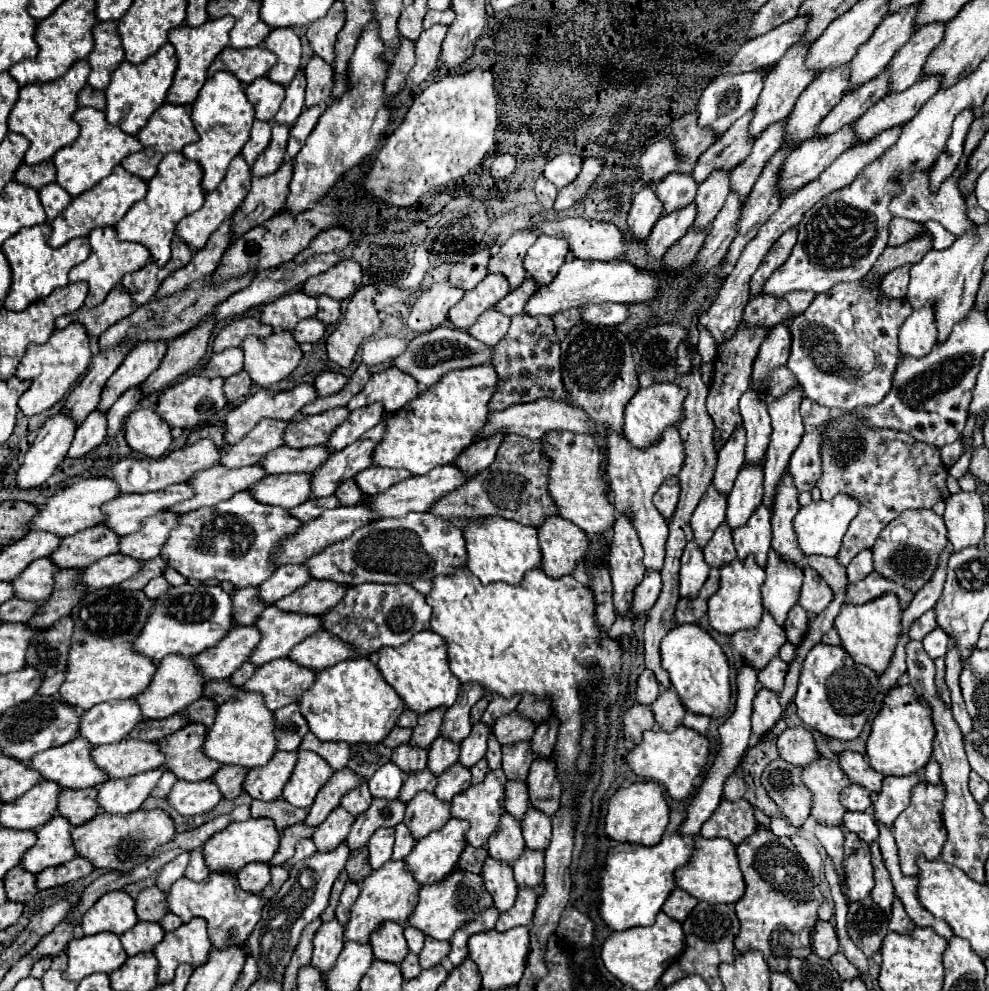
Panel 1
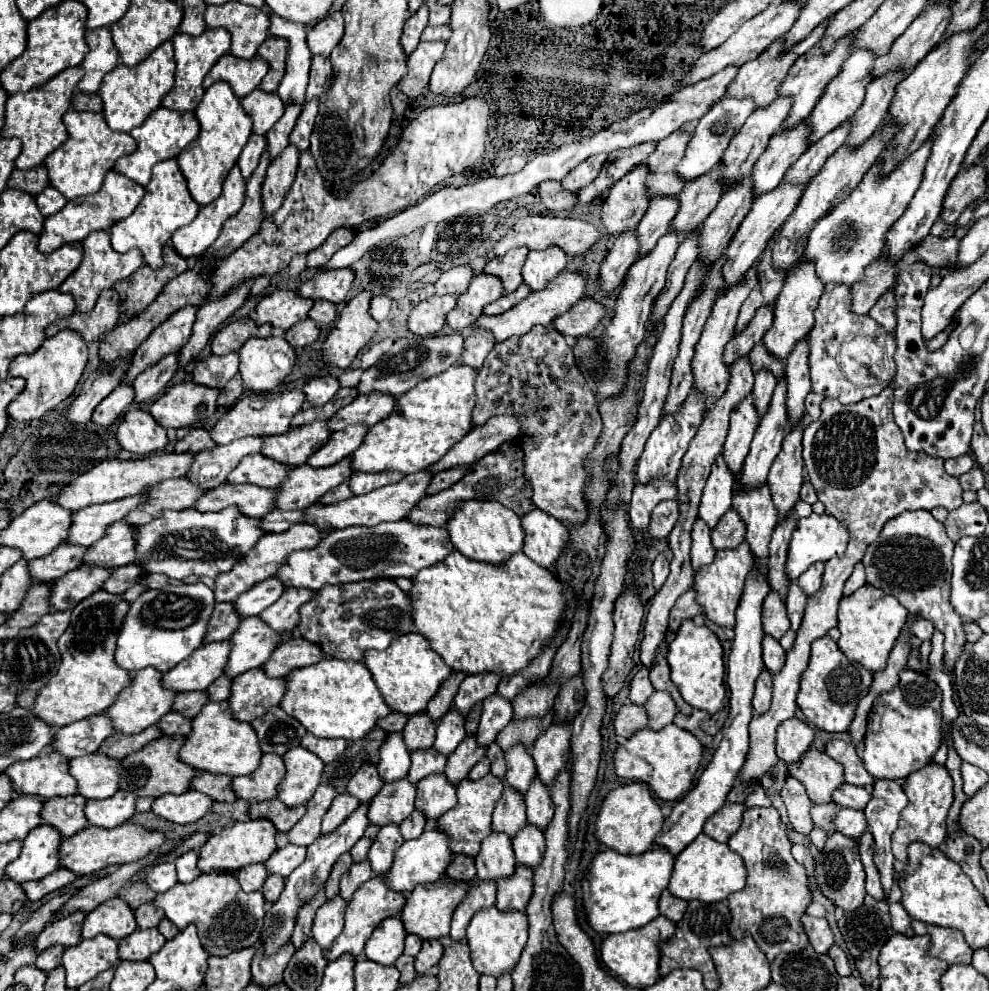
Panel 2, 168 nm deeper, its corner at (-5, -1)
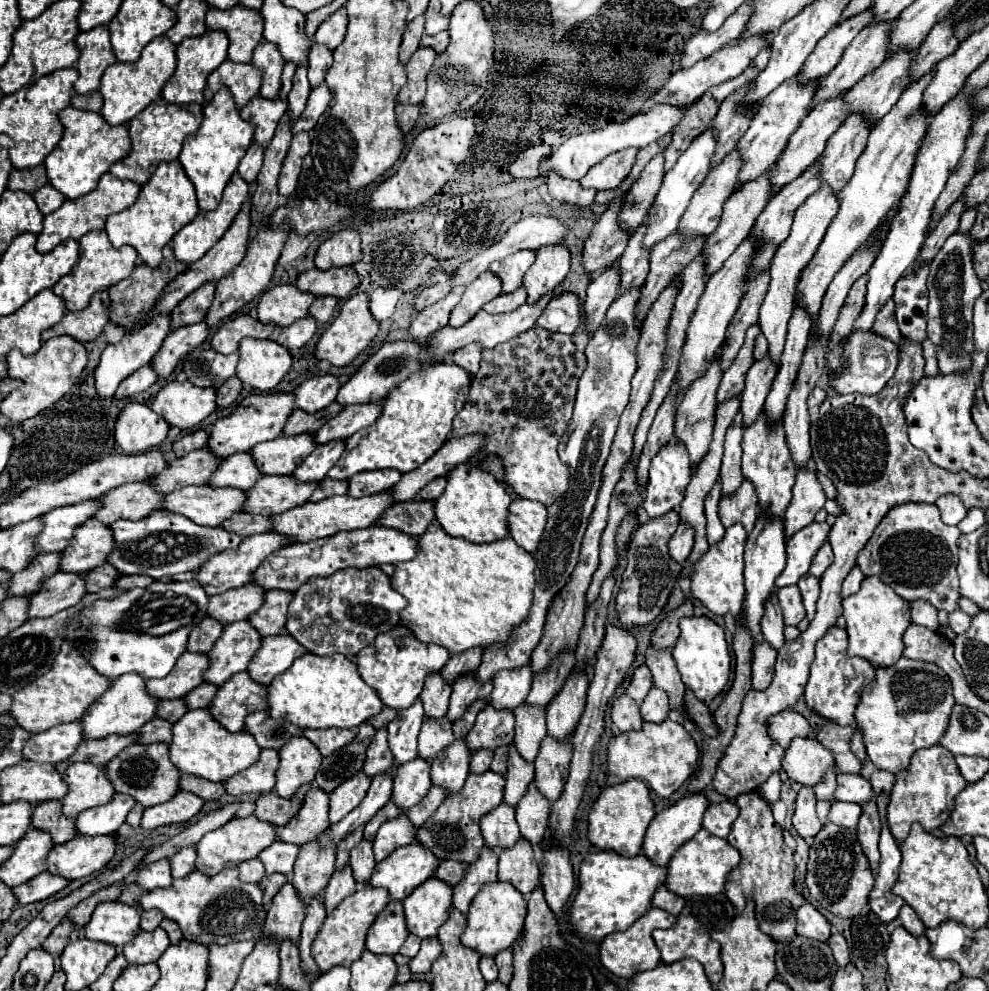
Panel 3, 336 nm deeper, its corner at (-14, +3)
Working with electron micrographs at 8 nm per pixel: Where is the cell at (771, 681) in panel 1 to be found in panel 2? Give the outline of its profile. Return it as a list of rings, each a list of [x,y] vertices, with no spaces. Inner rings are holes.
[[[765,635],[763,637],[763,663],[765,663],[765,667],[769,667],[771,673],[777,673],[777,669],[781,669],[781,665],[783,665],[783,657],[785,657],[785,651],[779,645],[779,641],[773,639],[771,635]]]

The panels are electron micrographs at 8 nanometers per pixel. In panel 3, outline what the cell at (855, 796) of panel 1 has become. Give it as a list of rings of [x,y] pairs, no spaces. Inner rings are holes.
[[[838,773],[838,787],[834,797],[838,801],[852,801],[852,803],[864,805],[866,801],[874,799],[874,791],[872,791],[872,785],[862,775]]]

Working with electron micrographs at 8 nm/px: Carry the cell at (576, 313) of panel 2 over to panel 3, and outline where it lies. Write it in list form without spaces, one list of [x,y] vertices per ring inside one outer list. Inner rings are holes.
[[[562,293],[560,297],[552,299],[540,319],[536,321],[538,327],[574,335],[578,325],[582,323],[582,307],[578,301],[578,295],[574,293]]]

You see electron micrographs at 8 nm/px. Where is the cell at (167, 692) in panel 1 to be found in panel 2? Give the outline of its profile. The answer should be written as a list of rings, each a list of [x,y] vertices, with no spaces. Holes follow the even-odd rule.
[[[141,669],[131,675],[131,685],[125,687],[117,695],[117,699],[105,709],[105,715],[111,719],[115,733],[123,735],[141,733],[141,729],[155,725],[165,713],[171,711],[175,693],[169,693],[169,689],[161,689],[161,675],[163,673],[157,673],[155,669]]]

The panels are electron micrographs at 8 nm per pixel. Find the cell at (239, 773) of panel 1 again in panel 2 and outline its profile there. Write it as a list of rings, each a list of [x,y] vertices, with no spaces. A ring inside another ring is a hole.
[[[195,773],[195,777],[189,783],[189,789],[209,795],[213,801],[235,801],[235,795],[231,793],[229,777],[213,777],[209,773]]]

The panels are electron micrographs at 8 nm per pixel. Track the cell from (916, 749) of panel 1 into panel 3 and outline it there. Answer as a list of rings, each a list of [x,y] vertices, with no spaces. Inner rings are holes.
[[[900,657],[892,667],[876,669],[876,677],[862,691],[854,713],[864,733],[864,745],[870,761],[884,771],[900,773],[908,769],[912,753],[938,745],[954,707],[952,683],[938,665]]]

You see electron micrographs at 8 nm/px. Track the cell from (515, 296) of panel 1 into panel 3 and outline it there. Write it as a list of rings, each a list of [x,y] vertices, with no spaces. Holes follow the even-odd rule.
[[[520,287],[514,293],[502,293],[494,301],[488,301],[484,305],[486,313],[508,313],[518,309],[522,303],[526,303],[526,289]]]

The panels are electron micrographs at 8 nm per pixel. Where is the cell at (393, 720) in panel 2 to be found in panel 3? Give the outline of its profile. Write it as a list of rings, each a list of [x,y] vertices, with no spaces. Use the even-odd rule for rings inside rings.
[[[384,707],[378,715],[374,715],[374,717],[368,719],[368,721],[370,721],[376,729],[380,729],[380,727],[386,727],[390,721],[394,721],[396,715],[398,715],[398,711],[394,711],[394,709],[390,709],[390,707]]]

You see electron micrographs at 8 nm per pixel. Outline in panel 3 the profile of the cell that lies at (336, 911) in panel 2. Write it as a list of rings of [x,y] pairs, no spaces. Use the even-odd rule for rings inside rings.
[[[346,865],[342,871],[334,871],[322,899],[324,899],[324,907],[326,913],[332,913],[346,897],[350,897],[354,891],[358,889],[354,877],[352,877],[352,869],[350,865]]]

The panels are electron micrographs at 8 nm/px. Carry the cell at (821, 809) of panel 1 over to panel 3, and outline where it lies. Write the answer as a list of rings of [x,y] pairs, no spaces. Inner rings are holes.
[[[796,737],[786,749],[782,769],[792,781],[814,787],[818,781],[822,781],[828,769],[836,769],[834,753],[824,749],[814,737]]]

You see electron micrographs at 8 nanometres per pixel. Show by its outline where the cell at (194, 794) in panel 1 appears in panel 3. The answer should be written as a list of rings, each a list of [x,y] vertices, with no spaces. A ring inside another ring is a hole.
[[[178,791],[170,801],[146,809],[140,825],[144,829],[156,829],[160,825],[184,823],[196,817],[202,807],[204,807],[204,801],[200,797],[194,797],[194,793]]]

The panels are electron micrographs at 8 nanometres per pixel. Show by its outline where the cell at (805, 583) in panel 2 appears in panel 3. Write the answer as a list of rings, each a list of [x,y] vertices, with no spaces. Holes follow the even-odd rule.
[[[824,545],[818,553],[816,553],[816,557],[814,557],[814,563],[812,563],[812,567],[810,567],[810,575],[814,575],[814,577],[822,577],[822,573],[832,565],[832,549],[830,549],[830,545]]]

